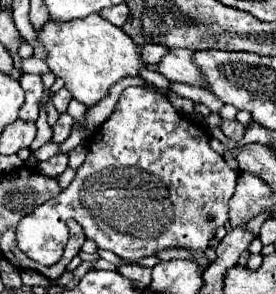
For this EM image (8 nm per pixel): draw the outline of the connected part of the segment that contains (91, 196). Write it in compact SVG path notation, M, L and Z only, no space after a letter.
M128 87L118 99L116 111L102 123L88 143L88 155L82 167L76 171L72 183L54 199L38 205L32 213L22 217L16 227L18 249L40 265L54 265L68 241L66 219L76 219L86 237L92 239L98 249L116 253L126 263L136 263L142 257L156 255L170 247L192 249L200 271L212 263L204 251L210 247L218 227L228 221L228 201L236 189L238 171L230 169L222 155L212 151L210 135L202 123L178 113L168 97L146 87Z

